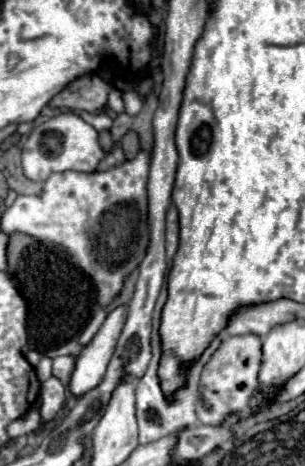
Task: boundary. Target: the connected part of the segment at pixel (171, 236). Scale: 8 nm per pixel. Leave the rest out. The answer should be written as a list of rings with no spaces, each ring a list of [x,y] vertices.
[[[171,204],[167,210],[167,258],[171,260],[179,248],[179,218],[177,208]]]

